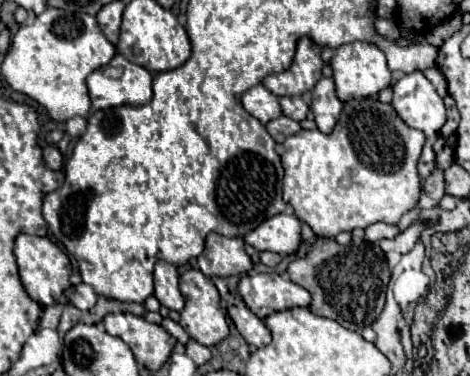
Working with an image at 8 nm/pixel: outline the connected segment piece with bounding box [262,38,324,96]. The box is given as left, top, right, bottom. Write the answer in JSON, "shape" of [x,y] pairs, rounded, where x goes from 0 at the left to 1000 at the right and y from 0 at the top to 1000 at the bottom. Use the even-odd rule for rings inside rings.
{"shape":[[[643,101],[630,128],[626,165],[613,186],[566,202],[557,223],[587,255],[643,255],[685,207],[685,128],[664,106]]]}

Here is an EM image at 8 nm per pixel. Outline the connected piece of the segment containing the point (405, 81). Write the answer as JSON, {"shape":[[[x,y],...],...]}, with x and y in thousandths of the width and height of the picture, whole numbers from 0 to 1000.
{"shape":[[[898,191],[864,197],[838,223],[834,282],[872,340],[898,346],[911,367],[936,356],[949,324],[949,282]]]}

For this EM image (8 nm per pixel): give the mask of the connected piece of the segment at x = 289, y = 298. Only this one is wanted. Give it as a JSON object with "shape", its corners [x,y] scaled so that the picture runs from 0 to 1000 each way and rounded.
{"shape":[[[587,723],[511,739],[506,777],[519,809],[557,851],[596,824],[613,824],[626,814],[660,814],[655,771],[613,739],[600,739]]]}

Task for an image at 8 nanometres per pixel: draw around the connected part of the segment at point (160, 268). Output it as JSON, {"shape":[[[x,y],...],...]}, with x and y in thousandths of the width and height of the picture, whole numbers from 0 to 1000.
{"shape":[[[336,691],[328,707],[328,787],[357,824],[387,824],[391,793],[379,771],[379,718],[370,702]]]}

